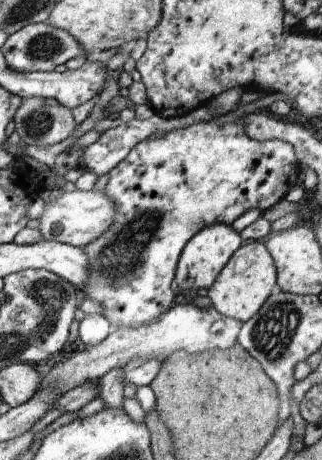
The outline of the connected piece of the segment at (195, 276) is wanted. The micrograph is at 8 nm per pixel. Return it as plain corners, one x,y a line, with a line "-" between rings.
207,225
188,242
181,253
175,282
177,288
180,291
184,288
209,288
220,276
221,270
236,254
236,250
241,248
241,244
243,244
241,236
231,228
231,225

